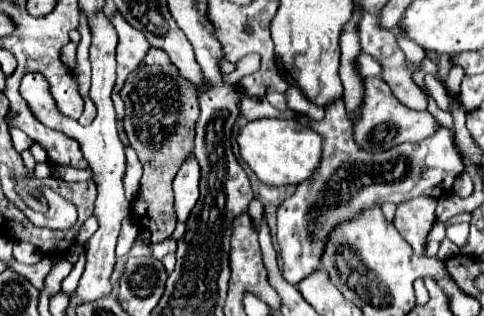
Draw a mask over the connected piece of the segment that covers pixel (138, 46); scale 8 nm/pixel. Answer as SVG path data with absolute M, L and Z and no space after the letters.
M115 12L111 18L113 28L117 30L119 36L119 44L117 44L117 92L123 88L125 78L139 66L139 62L143 60L143 56L149 50L149 42L147 38L135 30L133 26L127 24L127 20Z

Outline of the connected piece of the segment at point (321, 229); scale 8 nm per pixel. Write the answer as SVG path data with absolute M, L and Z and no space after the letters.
M343 98L325 106L323 120L305 118L313 130L323 134L325 154L317 174L313 174L309 182L297 186L295 194L289 196L277 212L277 242L281 246L287 282L301 282L321 268L327 238L339 222L347 222L385 202L399 206L417 196L441 198L463 172L463 162L453 146L449 128L441 128L433 138L419 144L401 144L383 154L369 154L353 142L353 128L345 114Z

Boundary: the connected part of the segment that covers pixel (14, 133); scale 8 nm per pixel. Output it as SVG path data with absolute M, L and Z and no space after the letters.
M11 128L11 138L13 138L13 146L15 146L17 152L21 152L21 150L25 150L33 144L33 140L19 128Z

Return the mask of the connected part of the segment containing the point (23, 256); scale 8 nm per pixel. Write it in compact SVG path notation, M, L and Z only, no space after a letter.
M15 242L13 246L13 256L17 262L23 262L23 264L35 264L41 260L41 254L35 246L27 244L27 242Z

